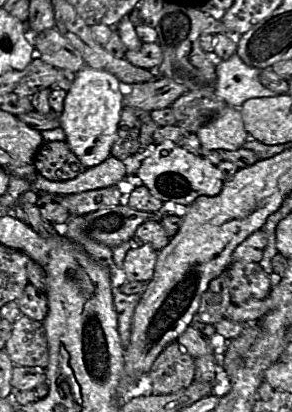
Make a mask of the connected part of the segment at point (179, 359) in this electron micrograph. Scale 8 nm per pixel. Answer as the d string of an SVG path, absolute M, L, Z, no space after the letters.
M178 341L168 344L149 372L153 394L173 394L191 385L195 375L194 358Z

